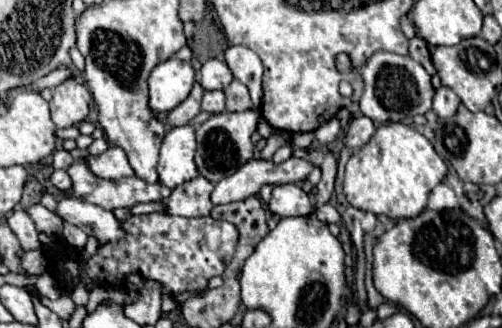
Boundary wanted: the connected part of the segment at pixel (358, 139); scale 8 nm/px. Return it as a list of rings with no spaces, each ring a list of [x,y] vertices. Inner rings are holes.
[[[358,116],[350,122],[350,128],[346,132],[346,146],[350,146],[352,150],[358,150],[372,138],[374,132],[376,132],[374,122],[366,116]]]

